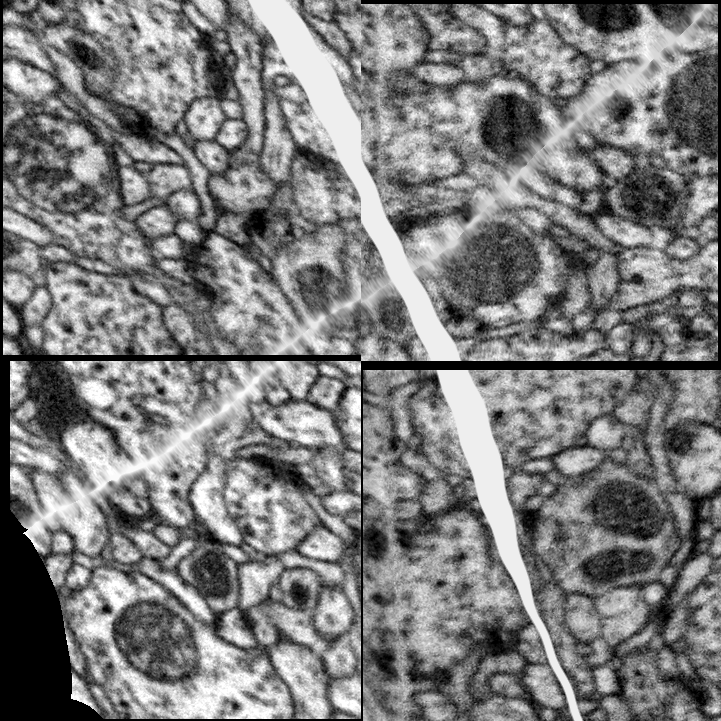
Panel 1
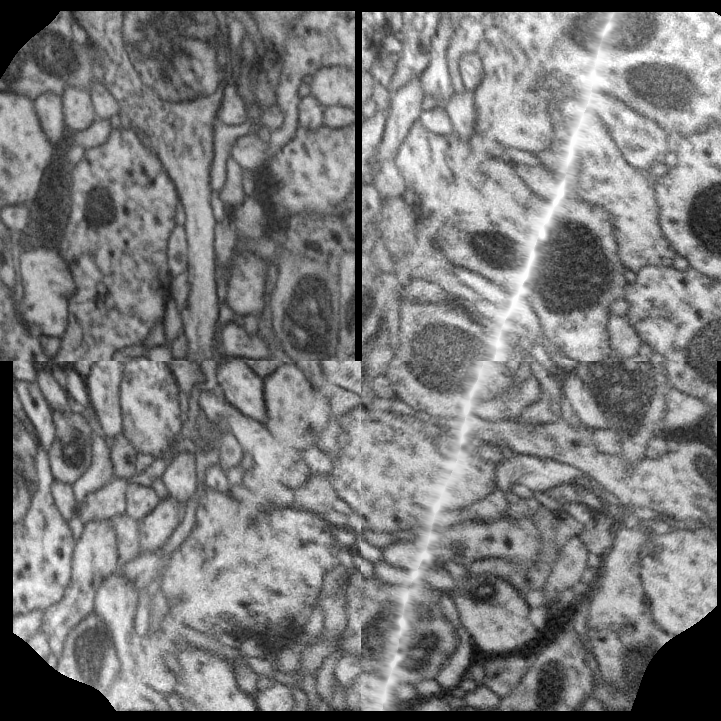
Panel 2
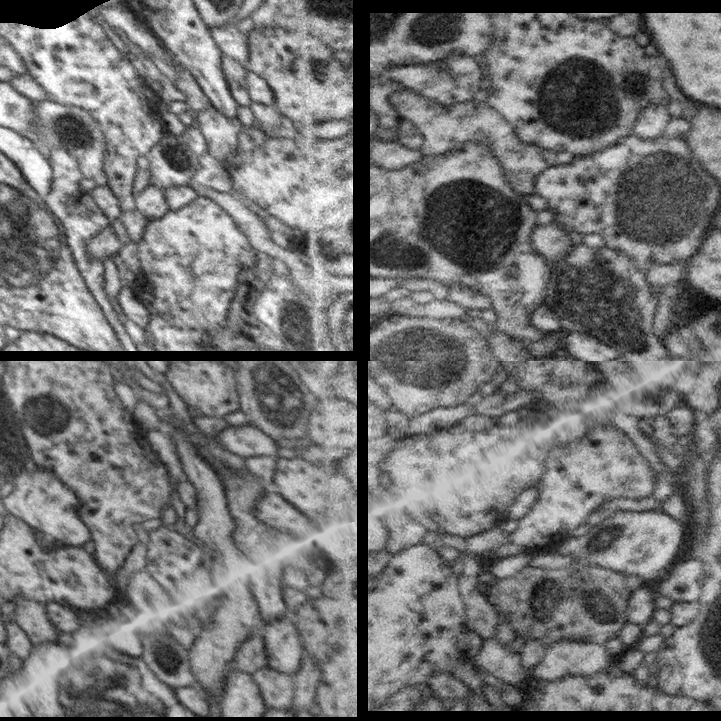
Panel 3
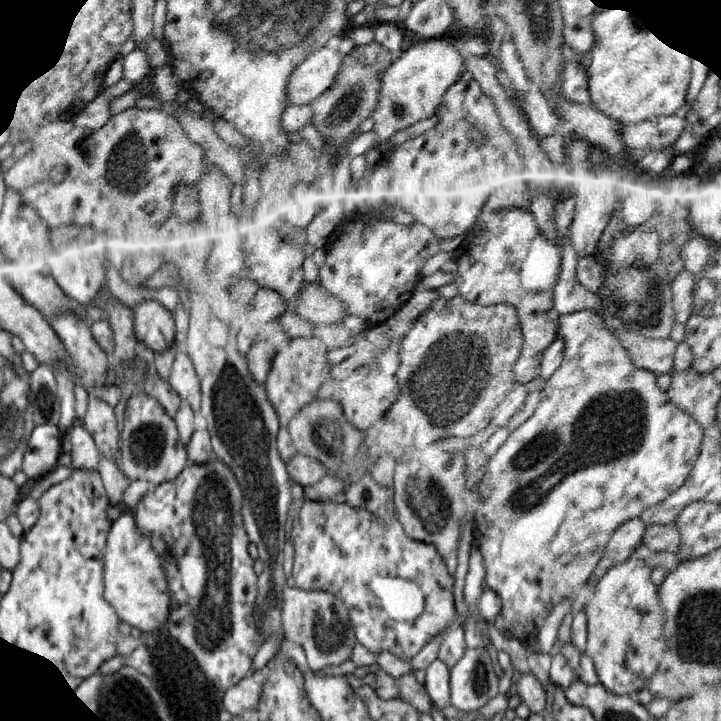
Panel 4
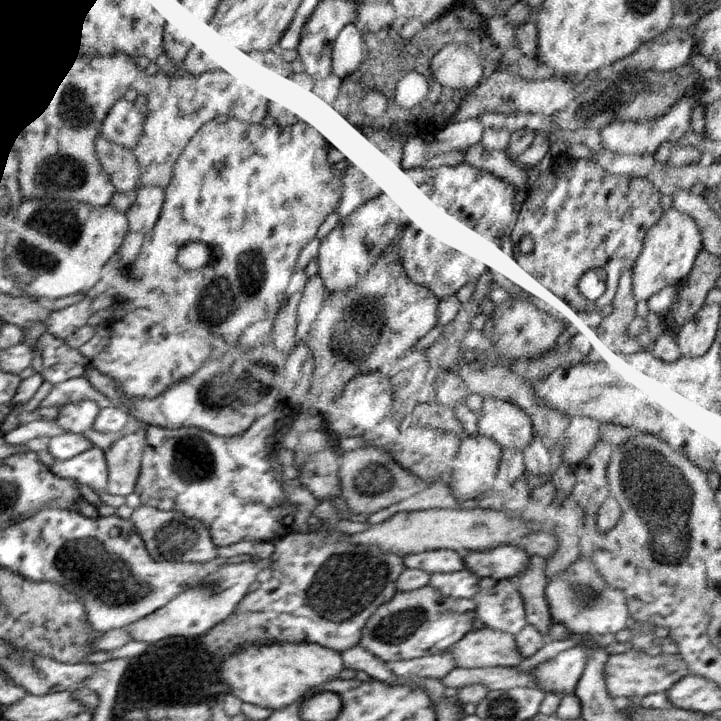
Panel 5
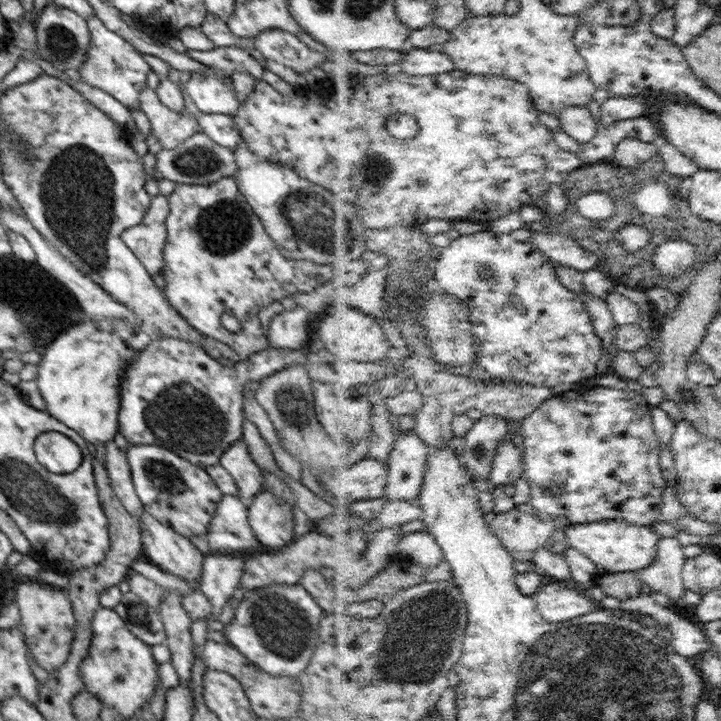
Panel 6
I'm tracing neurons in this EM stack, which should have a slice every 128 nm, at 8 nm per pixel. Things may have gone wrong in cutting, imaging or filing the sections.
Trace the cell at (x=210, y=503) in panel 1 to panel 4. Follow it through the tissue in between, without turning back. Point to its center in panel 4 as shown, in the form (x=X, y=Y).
(x=101, y=422)

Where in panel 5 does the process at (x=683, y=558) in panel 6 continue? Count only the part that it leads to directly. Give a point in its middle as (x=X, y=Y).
(x=719, y=232)

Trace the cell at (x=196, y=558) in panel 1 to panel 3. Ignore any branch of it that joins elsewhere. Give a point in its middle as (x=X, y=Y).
(x=163, y=655)

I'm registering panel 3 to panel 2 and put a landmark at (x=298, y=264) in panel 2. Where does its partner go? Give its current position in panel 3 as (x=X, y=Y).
(x=232, y=344)

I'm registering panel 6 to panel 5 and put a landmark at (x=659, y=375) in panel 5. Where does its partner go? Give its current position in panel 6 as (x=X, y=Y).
(x=500, y=591)

